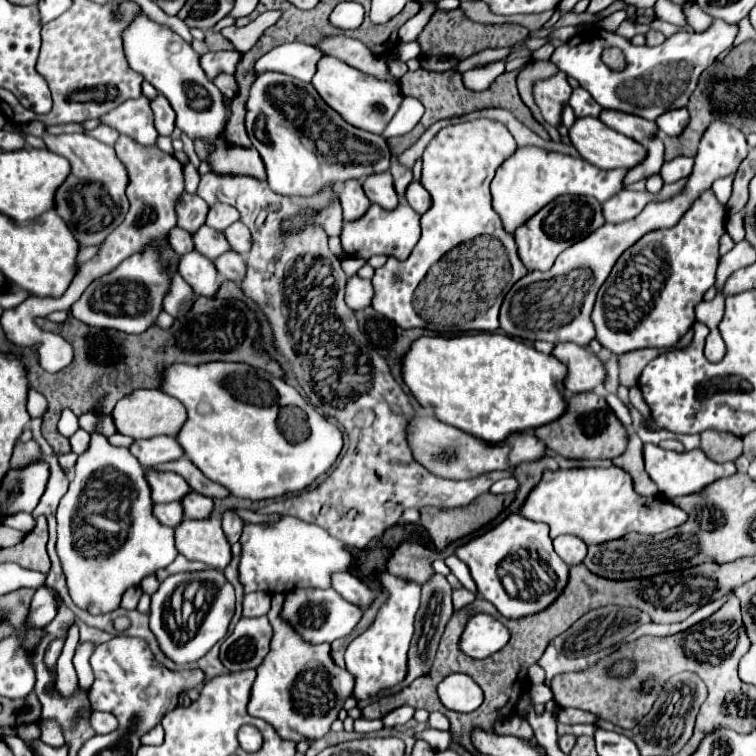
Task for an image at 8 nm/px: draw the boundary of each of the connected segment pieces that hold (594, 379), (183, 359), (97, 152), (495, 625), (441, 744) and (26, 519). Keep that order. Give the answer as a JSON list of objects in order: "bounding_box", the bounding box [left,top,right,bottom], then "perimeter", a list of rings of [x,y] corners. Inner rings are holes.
[{"bounding_box":[553,344,607,394],"perimeter":[[[557,344],[553,356],[561,360],[569,370],[569,378],[565,382],[567,394],[591,392],[595,386],[601,386],[607,380],[607,370],[603,362],[591,350],[579,344]]]},{"bounding_box":[25,296,285,454],"perimeter":[[[199,296],[191,308],[191,312],[183,318],[177,318],[169,330],[161,330],[159,326],[149,328],[145,334],[131,336],[117,330],[95,330],[81,320],[69,318],[63,324],[49,322],[47,318],[37,318],[35,324],[43,330],[55,332],[71,342],[75,350],[73,362],[55,374],[41,370],[35,358],[25,358],[25,366],[29,370],[29,384],[47,398],[47,410],[43,414],[43,436],[55,450],[55,454],[71,452],[69,438],[61,436],[57,430],[57,422],[65,408],[71,408],[77,416],[85,412],[113,412],[113,406],[129,388],[159,388],[163,384],[163,370],[171,364],[205,364],[205,362],[245,362],[253,368],[263,368],[273,376],[285,378],[285,372],[279,362],[265,356],[257,350],[259,318],[257,312],[251,310],[241,300],[219,300],[219,298],[203,298]]]},{"bounding_box":[27,124,129,246],"perimeter":[[[27,124],[29,134],[37,134],[43,138],[47,148],[59,156],[65,156],[71,162],[71,174],[61,186],[61,194],[57,194],[57,210],[59,216],[69,224],[75,238],[81,246],[101,244],[123,220],[129,210],[129,202],[125,196],[125,188],[129,184],[127,168],[117,158],[111,146],[97,142],[85,134],[59,134],[53,136],[39,124]]]},{"bounding_box":[461,614,509,658],"perimeter":[[[475,614],[469,618],[461,636],[461,650],[471,658],[487,658],[499,652],[509,640],[509,630],[489,614]]]},{"bounding_box":[415,728,451,751],"perimeter":[[[427,728],[423,732],[416,734],[415,738],[423,738],[423,740],[437,751],[444,751],[451,745],[451,734],[449,731]]]},{"bounding_box":[3,514,35,532],"perimeter":[[[13,514],[13,518],[5,518],[3,524],[27,532],[27,530],[33,530],[33,526],[35,526],[35,518],[33,518],[31,514]]]}]

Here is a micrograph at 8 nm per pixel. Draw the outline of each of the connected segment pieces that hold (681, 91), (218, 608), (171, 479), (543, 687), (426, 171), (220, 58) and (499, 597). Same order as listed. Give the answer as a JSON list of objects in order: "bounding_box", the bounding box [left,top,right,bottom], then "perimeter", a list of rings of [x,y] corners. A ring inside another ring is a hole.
[{"bounding_box":[551,20,737,120],"perimeter":[[[715,20],[711,28],[705,32],[677,32],[669,36],[663,44],[647,48],[647,46],[633,46],[629,40],[607,32],[603,28],[591,28],[581,30],[573,38],[569,38],[565,44],[555,48],[551,62],[565,72],[567,76],[573,76],[581,88],[585,88],[597,104],[601,104],[605,110],[619,110],[625,114],[635,114],[645,120],[657,120],[661,114],[687,106],[687,100],[691,92],[697,86],[697,78],[701,72],[711,66],[717,56],[727,50],[733,44],[733,38],[737,36],[737,24],[727,24],[721,20]],[[609,46],[621,48],[627,66],[623,70],[611,70],[603,60],[601,52]]]},{"bounding_box":[149,568,235,664],"perimeter":[[[209,568],[201,572],[173,574],[151,596],[149,626],[161,650],[177,664],[195,662],[205,656],[225,634],[235,612],[235,590],[223,572]]]},{"bounding_box":[147,470,191,504],"perimeter":[[[147,470],[147,482],[151,486],[155,504],[181,502],[191,492],[191,486],[179,474],[173,472]]]},{"bounding_box":[529,684,553,704],"perimeter":[[[546,684],[532,685],[529,690],[532,704],[545,704],[553,699],[553,693]]]},{"bounding_box":[373,120,527,336],"perimeter":[[[473,120],[473,122],[463,122],[463,124],[457,124],[457,126],[449,126],[449,128],[443,128],[433,140],[431,144],[427,146],[427,150],[423,152],[423,168],[421,168],[421,184],[427,188],[427,192],[433,196],[433,206],[429,208],[429,212],[425,212],[421,216],[421,240],[417,242],[417,246],[413,248],[411,256],[407,260],[397,260],[397,258],[389,258],[385,266],[377,268],[375,270],[375,276],[373,276],[373,288],[375,288],[375,298],[373,298],[373,308],[383,314],[385,318],[393,320],[395,324],[399,324],[401,328],[425,328],[425,330],[431,330],[435,334],[447,334],[447,336],[455,336],[455,334],[463,334],[463,332],[495,332],[499,328],[499,308],[501,308],[501,302],[503,302],[503,296],[507,289],[510,289],[519,278],[523,278],[527,274],[523,262],[518,255],[517,245],[515,243],[514,234],[505,234],[503,226],[501,226],[501,220],[497,218],[493,206],[491,206],[491,194],[489,194],[489,184],[495,176],[495,170],[501,166],[501,162],[505,162],[513,152],[515,152],[515,140],[513,136],[509,134],[509,130],[499,124],[499,122],[493,122],[493,120]],[[487,236],[491,238],[505,238],[505,248],[501,246],[499,240],[489,240]]]},{"bounding_box":[201,50,241,80],"perimeter":[[[223,50],[223,52],[207,52],[201,56],[201,68],[205,74],[213,80],[219,74],[235,74],[241,54],[235,50]]]},{"bounding_box":[455,514,569,620],"perimeter":[[[509,514],[501,524],[497,524],[495,528],[491,528],[489,532],[485,532],[483,536],[477,536],[473,538],[469,544],[457,548],[455,552],[471,570],[471,576],[479,588],[479,594],[489,600],[505,618],[511,618],[511,620],[517,620],[517,618],[525,618],[525,616],[533,616],[533,614],[539,614],[543,612],[545,608],[549,608],[565,590],[567,586],[567,580],[569,580],[569,566],[565,566],[565,562],[555,554],[553,546],[551,546],[551,538],[549,538],[549,526],[547,524],[539,524],[539,522],[531,522],[519,514]],[[511,550],[517,550],[515,554],[521,554],[521,552],[535,552],[537,558],[541,562],[545,562],[545,566],[549,566],[549,570],[553,572],[553,576],[543,576],[543,582],[541,582],[541,590],[537,590],[535,594],[537,596],[529,596],[529,600],[521,600],[521,598],[511,598],[503,586],[501,586],[501,578],[497,574],[501,562],[505,558],[509,558],[513,552]]]}]

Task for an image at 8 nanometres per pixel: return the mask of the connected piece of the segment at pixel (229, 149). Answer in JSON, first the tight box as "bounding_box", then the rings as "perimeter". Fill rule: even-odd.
{"bounding_box":[195,132,267,180],"perimeter":[[[223,132],[219,138],[215,138],[211,144],[195,140],[195,152],[199,160],[209,162],[211,172],[225,174],[225,176],[251,176],[257,180],[267,180],[265,176],[265,164],[259,156],[259,152],[253,146],[239,146],[231,144],[223,138]]]}

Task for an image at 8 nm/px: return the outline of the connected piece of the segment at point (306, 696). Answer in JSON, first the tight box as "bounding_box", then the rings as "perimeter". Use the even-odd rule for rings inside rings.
{"bounding_box":[249,594,355,740],"perimeter":[[[275,594],[271,600],[269,622],[273,628],[271,650],[257,668],[257,678],[251,688],[249,714],[267,720],[281,738],[285,740],[319,740],[337,720],[339,710],[347,698],[353,696],[355,676],[335,664],[331,658],[329,644],[309,644],[305,642],[293,626],[281,618],[281,608],[285,594]]]}

